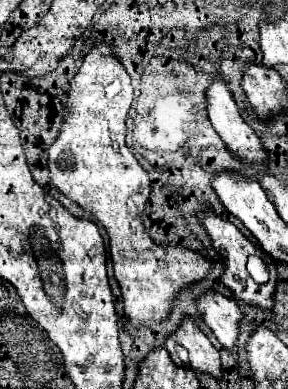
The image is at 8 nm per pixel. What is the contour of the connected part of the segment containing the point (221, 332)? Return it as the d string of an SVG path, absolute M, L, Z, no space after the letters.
M205 291L197 301L195 301L197 309L203 315L203 321L211 327L211 331L215 333L217 341L223 345L223 349L227 349L229 353L233 353L237 349L237 335L239 335L239 321L243 319L243 311L239 309L239 305L217 293L217 291Z

